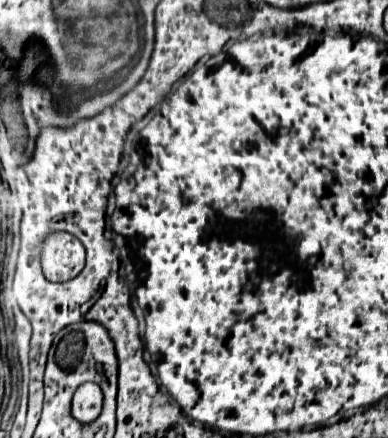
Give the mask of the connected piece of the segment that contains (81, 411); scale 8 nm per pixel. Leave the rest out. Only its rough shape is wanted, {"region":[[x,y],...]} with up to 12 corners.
{"region":[[82,384],[72,398],[72,414],[92,422],[102,410],[98,384]]}

